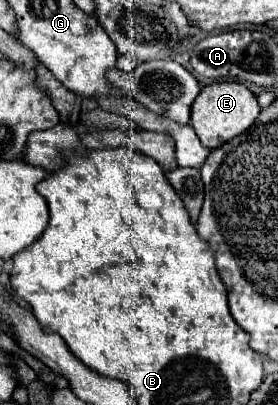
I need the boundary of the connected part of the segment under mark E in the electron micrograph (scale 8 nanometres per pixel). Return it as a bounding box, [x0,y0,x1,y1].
[192,82,260,148]

